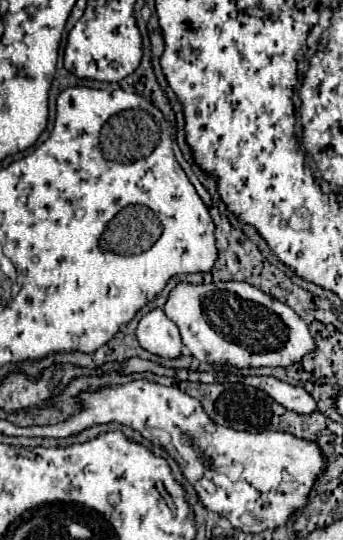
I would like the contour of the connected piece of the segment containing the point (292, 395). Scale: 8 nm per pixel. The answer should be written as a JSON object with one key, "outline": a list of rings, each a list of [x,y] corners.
{"outline":[[[246,376],[244,378],[250,386],[264,390],[270,398],[274,398],[284,408],[298,412],[298,414],[312,414],[316,410],[316,400],[298,386],[292,386],[288,382],[282,382],[274,376]]]}

